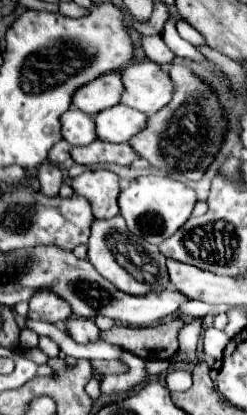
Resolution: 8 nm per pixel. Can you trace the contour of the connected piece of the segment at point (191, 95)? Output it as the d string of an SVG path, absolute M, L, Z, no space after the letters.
M175 65L169 69L169 75L175 85L171 101L149 117L145 129L137 133L129 145L139 157L147 159L153 167L165 171L169 177L181 181L199 181L217 155L221 137L225 133L225 123L213 93L191 73L189 67Z

